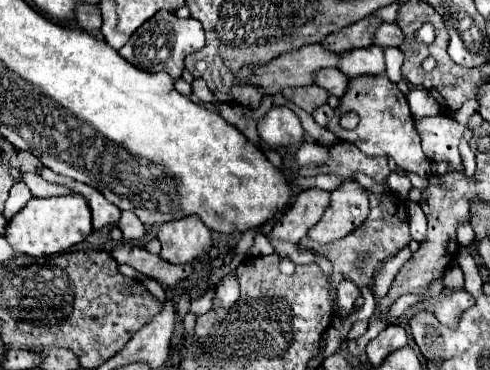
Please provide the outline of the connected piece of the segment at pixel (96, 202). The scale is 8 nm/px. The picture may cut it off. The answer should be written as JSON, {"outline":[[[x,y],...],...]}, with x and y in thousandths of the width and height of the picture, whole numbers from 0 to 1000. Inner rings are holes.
{"outline":[[[94,451],[82,457],[82,473],[98,492],[133,500],[147,516],[159,516],[159,522],[176,527],[192,619],[208,619],[216,608],[237,608],[245,597],[241,559],[233,559],[233,549],[216,543],[204,516],[196,516],[190,505],[180,505],[180,500],[153,489],[143,478],[114,470]]]}

